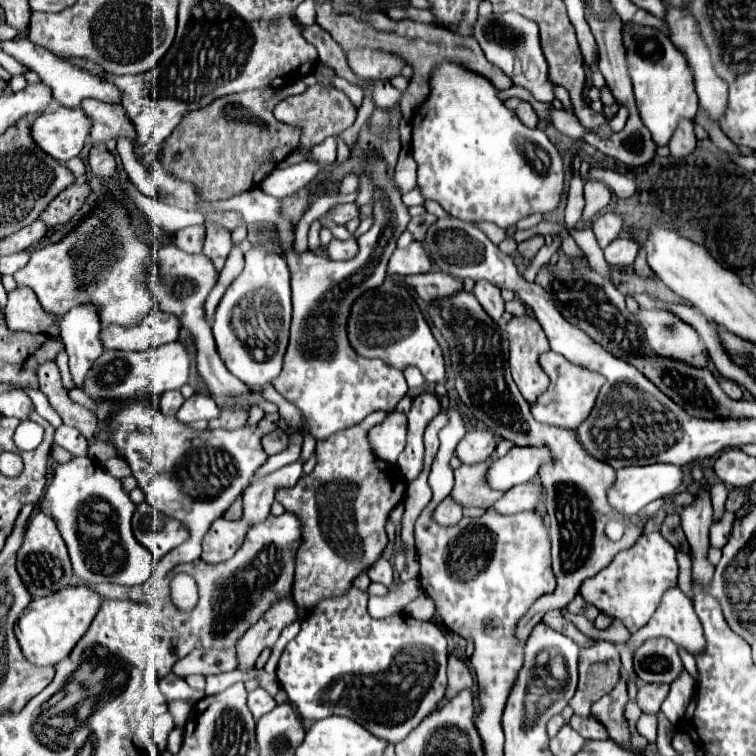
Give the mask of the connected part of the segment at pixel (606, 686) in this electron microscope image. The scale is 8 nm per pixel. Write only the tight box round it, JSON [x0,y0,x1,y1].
[571,639,621,715]

